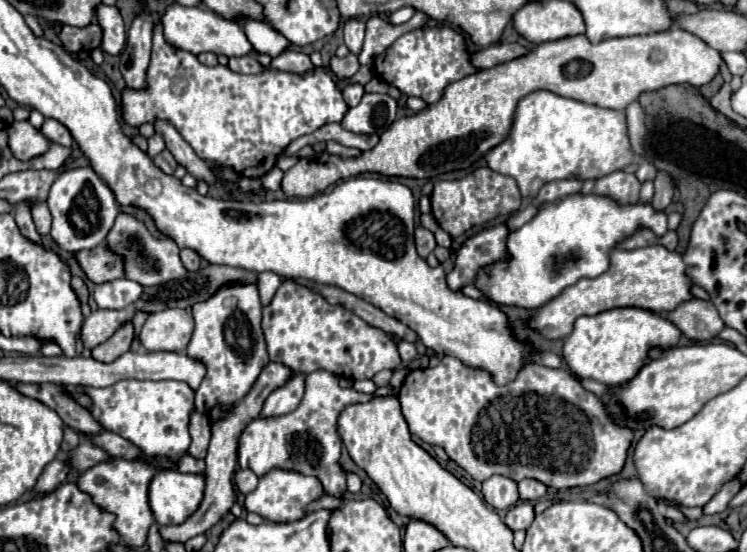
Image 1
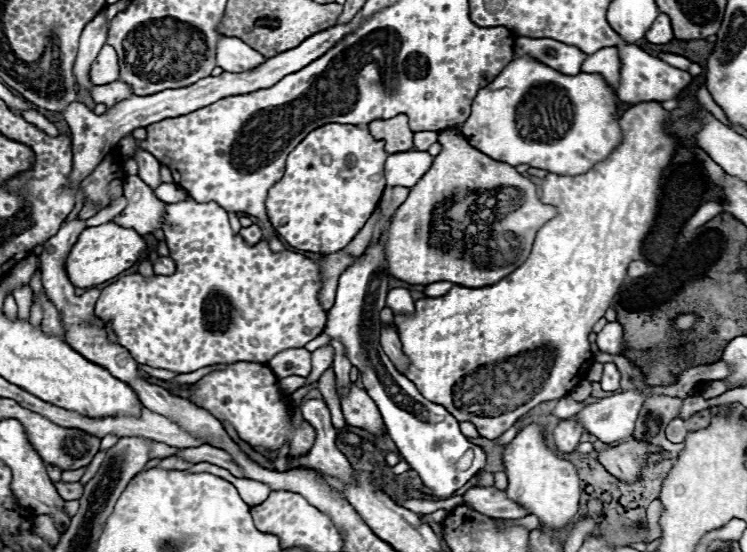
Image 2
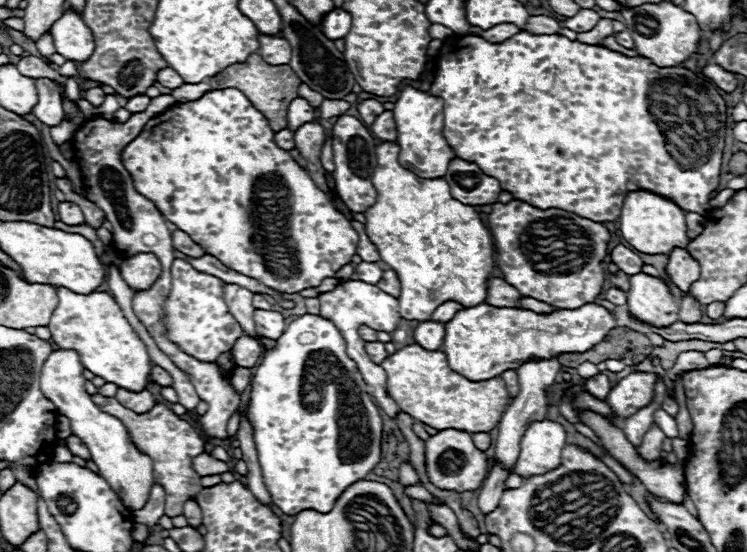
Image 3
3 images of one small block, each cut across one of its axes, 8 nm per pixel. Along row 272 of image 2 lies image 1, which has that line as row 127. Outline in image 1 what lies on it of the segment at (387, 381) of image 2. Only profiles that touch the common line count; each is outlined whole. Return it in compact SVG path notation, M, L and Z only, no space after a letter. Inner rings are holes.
M364 94L358 106L350 108L340 122L354 134L382 134L396 120L396 100L386 94Z

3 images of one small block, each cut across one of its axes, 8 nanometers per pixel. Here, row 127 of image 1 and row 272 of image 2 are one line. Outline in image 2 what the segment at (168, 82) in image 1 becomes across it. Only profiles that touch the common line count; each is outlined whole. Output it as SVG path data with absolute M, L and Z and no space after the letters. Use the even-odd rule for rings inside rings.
M186 198L182 202L166 204L162 230L170 248L170 258L176 260L176 272L170 276L154 274L150 278L144 278L138 272L120 276L100 292L96 302L96 316L102 322L112 324L118 344L124 346L138 364L178 374L188 374L222 362L266 364L280 350L300 348L322 334L328 314L318 300L324 258L310 260L290 250L276 254L264 240L254 246L246 244L240 234L232 232L226 210L216 202L200 204Z

